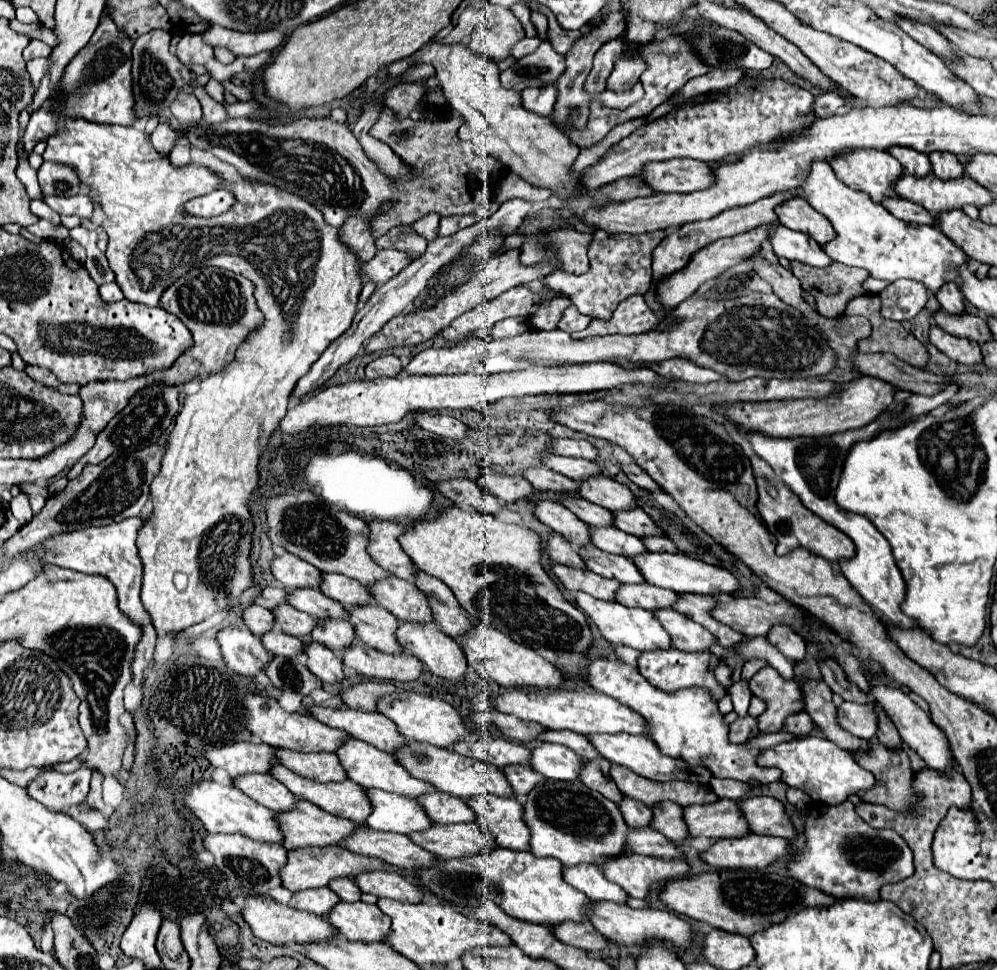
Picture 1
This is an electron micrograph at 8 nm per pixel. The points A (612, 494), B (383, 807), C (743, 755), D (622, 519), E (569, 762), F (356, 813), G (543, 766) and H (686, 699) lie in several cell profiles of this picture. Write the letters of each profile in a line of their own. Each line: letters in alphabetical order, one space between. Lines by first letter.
A
B
C H
D
E G
F

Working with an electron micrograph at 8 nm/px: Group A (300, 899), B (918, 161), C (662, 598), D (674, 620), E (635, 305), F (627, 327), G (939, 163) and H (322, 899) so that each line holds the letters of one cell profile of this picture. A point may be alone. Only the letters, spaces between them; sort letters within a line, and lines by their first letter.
A H
B
C
D
E F
G

